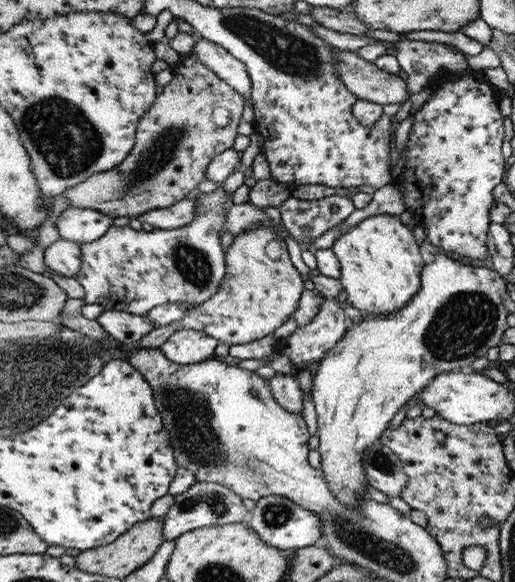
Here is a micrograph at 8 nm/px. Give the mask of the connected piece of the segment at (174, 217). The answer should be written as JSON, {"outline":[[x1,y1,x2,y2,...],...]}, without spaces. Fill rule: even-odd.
{"outline":[[186,197,172,206,146,211,138,216,138,220,157,229,177,229,191,223,197,212,196,200]]}

